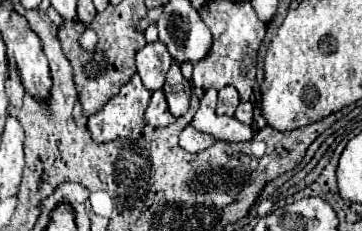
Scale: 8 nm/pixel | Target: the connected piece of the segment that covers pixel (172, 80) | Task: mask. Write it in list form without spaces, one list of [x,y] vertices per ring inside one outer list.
[[[174,61],[168,75],[166,75],[166,83],[164,83],[164,93],[166,93],[166,99],[168,99],[168,107],[170,107],[170,113],[174,117],[180,117],[188,111],[188,103],[190,103],[190,95],[192,95],[192,89],[190,89],[190,83],[182,77],[180,73],[180,65]]]

